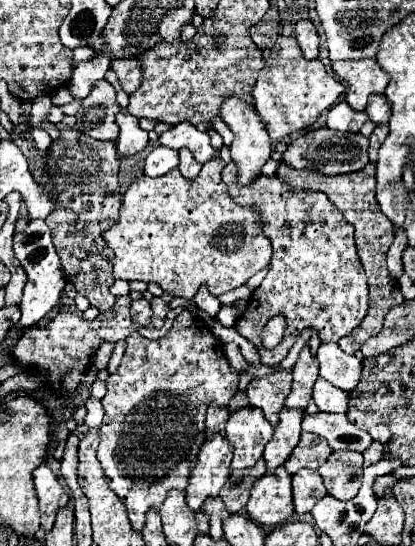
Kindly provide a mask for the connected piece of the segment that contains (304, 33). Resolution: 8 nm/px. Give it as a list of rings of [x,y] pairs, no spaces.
[[[301,20],[295,24],[295,38],[303,50],[303,56],[307,60],[317,58],[319,54],[319,36],[311,20]]]

